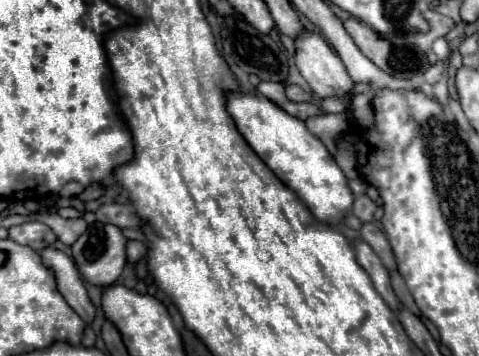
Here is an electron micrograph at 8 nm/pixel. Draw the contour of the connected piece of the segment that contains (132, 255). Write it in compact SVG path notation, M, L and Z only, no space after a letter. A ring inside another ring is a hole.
M128 241L126 255L128 255L128 261L130 263L138 263L140 259L144 259L148 255L148 247L142 241Z

